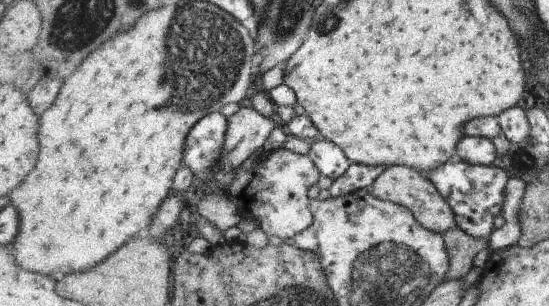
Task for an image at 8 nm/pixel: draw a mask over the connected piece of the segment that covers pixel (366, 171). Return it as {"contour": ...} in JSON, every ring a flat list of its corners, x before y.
{"contour":[[351,163,347,172,336,178,327,188,330,197,339,198,339,196,347,196,347,194,364,188,369,189,375,179,387,168,388,166,367,166,367,164]]}

